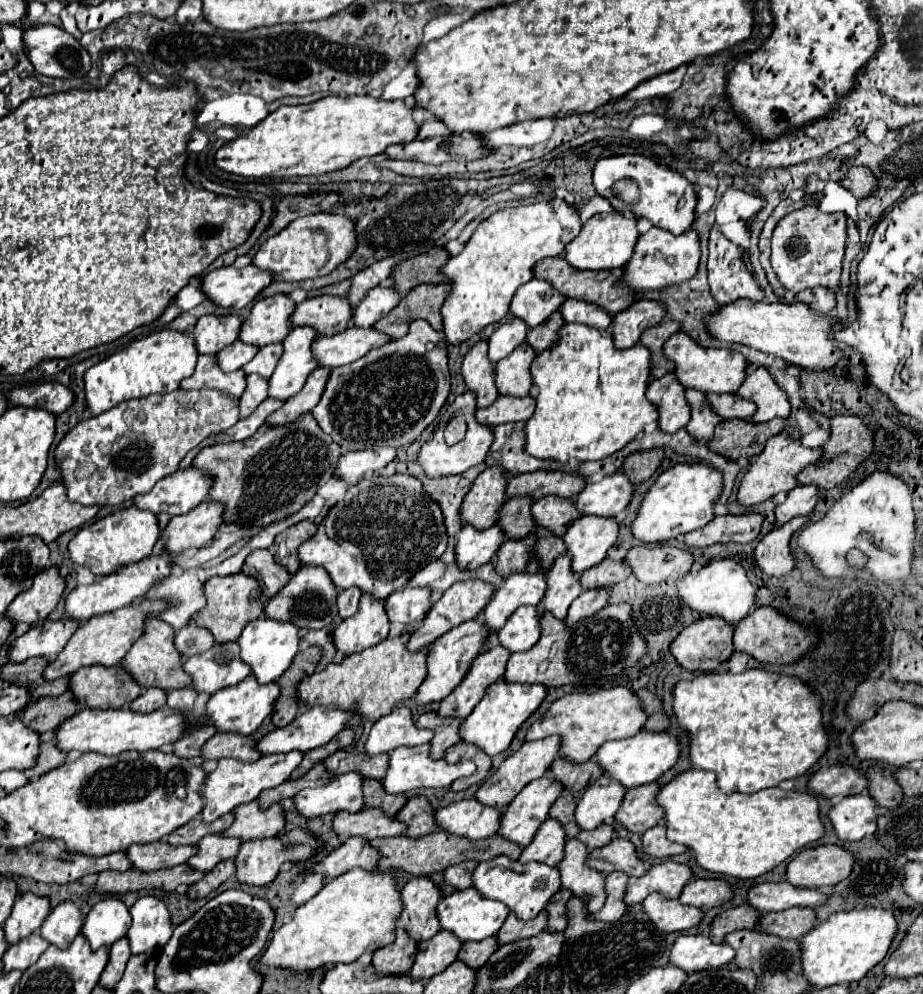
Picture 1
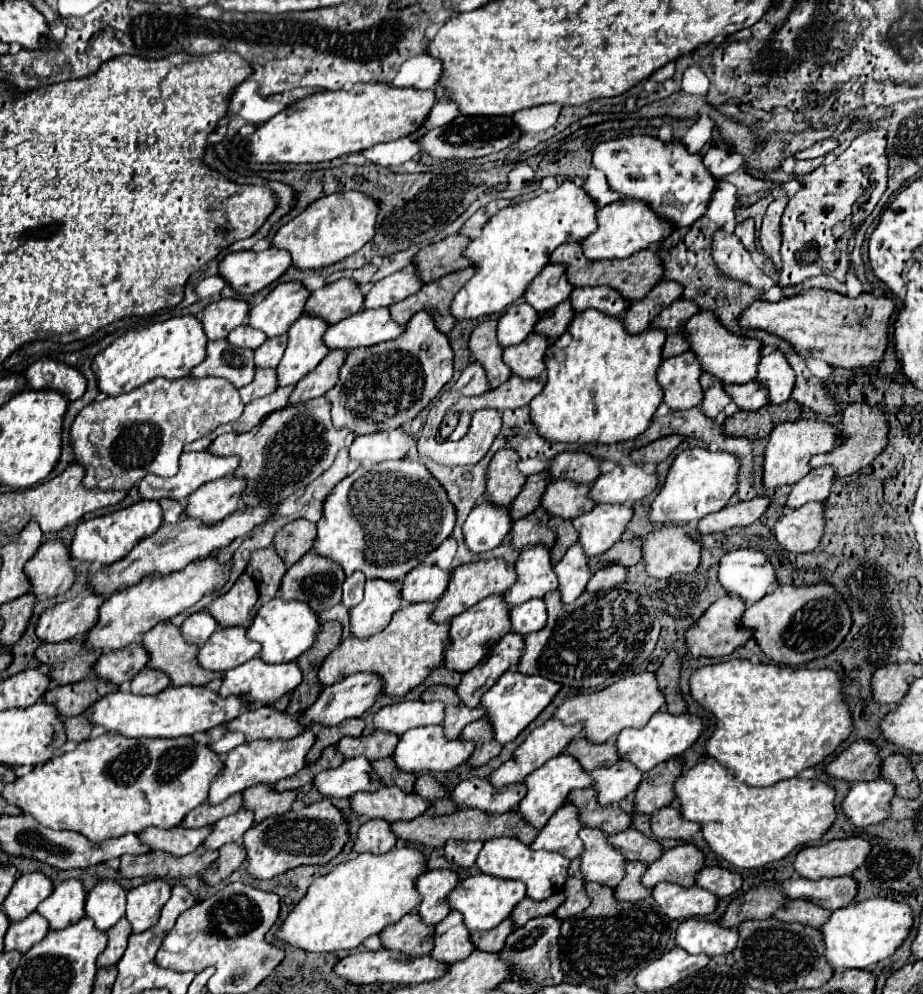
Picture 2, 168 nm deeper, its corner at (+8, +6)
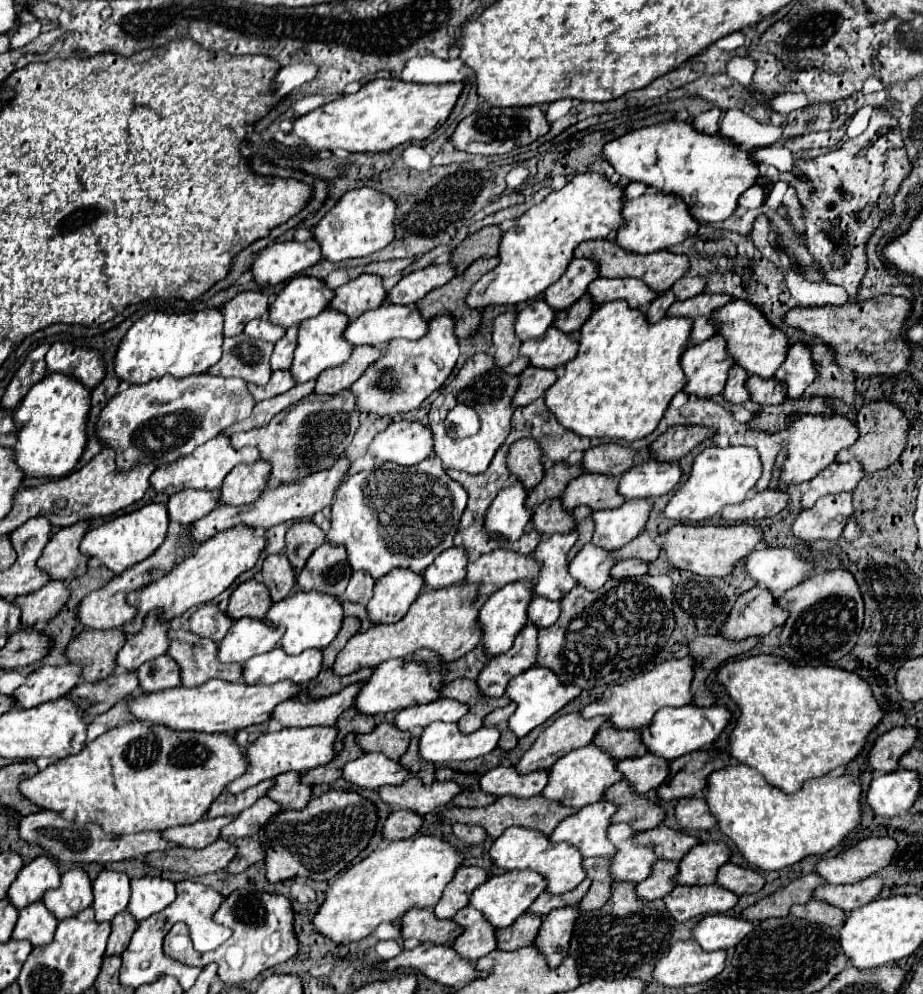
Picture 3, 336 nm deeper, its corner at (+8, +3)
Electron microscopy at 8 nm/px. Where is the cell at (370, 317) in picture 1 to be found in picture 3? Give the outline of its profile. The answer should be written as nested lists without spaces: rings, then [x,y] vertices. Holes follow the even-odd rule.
[[[430,264],[422,270],[410,272],[404,276],[388,294],[388,302],[392,304],[414,304],[424,298],[430,290],[444,286],[456,276],[456,266],[448,264]]]

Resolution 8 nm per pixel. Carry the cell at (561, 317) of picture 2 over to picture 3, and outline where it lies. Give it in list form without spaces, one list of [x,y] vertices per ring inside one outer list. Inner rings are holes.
[[[584,294],[582,300],[574,302],[570,308],[566,310],[560,310],[558,316],[556,316],[556,322],[554,326],[560,328],[562,332],[578,332],[582,328],[582,324],[590,318],[590,312],[594,312],[594,302],[592,302],[592,296],[590,294]]]

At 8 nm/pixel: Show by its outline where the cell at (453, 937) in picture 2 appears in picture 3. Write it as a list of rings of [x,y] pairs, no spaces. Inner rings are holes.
[[[466,906],[454,916],[454,922],[466,928],[454,942],[454,950],[460,956],[476,962],[478,958],[496,950],[496,928],[486,920],[486,916],[482,916],[482,912]]]

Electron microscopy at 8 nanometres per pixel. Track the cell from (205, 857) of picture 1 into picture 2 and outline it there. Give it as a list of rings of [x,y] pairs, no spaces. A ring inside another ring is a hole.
[[[238,811],[234,815],[228,815],[228,817],[216,821],[212,827],[212,833],[206,837],[206,841],[202,845],[206,849],[220,849],[226,843],[240,843],[242,835],[252,825],[252,819],[254,819],[252,813]]]

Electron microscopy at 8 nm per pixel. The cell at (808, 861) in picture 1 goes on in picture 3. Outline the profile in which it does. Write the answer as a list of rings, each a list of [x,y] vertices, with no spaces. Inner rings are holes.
[[[866,838],[834,858],[820,860],[816,872],[828,884],[858,884],[886,868],[894,858],[894,848],[894,838]]]

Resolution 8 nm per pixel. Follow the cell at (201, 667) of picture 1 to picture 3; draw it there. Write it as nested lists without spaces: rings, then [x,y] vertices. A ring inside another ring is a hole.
[[[242,618],[232,624],[226,638],[218,644],[220,646],[218,658],[226,664],[230,662],[244,664],[252,656],[276,648],[280,638],[282,638],[282,628],[268,626],[264,620]]]

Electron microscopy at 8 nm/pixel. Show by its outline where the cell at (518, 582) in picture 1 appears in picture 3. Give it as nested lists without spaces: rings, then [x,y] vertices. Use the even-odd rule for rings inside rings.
[[[578,532],[570,534],[552,534],[542,538],[538,548],[534,550],[534,558],[542,560],[540,576],[536,578],[534,594],[546,596],[550,600],[560,600],[566,592],[570,592],[578,582],[568,572],[568,552],[576,544]]]

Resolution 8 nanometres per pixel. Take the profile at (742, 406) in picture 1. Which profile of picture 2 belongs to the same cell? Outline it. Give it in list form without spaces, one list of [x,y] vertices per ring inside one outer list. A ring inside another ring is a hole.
[[[756,381],[744,385],[724,385],[724,389],[730,395],[732,403],[736,403],[742,411],[758,411],[768,403],[766,389],[762,389],[762,385]]]

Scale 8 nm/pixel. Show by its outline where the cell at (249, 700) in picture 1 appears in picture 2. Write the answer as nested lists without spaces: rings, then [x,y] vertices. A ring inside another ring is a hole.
[[[254,657],[246,663],[242,663],[236,669],[230,669],[228,673],[224,673],[222,677],[222,687],[218,689],[220,697],[242,697],[242,701],[246,701],[248,705],[270,705],[276,699],[280,699],[284,693],[290,693],[296,689],[296,685],[302,681],[302,673],[298,669],[298,665],[294,661],[290,663],[278,663],[278,665],[270,665],[264,663],[260,657]]]

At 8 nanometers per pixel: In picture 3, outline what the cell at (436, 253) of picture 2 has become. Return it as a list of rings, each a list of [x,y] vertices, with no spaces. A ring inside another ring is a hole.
[[[486,226],[476,234],[468,236],[460,248],[454,250],[452,262],[456,264],[456,272],[462,274],[474,260],[482,256],[498,256],[498,244],[504,230],[500,226]]]

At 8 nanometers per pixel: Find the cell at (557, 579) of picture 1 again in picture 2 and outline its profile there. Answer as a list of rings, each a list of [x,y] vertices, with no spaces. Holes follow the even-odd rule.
[[[572,545],[566,555],[554,565],[554,573],[558,577],[558,591],[562,595],[562,603],[572,603],[584,593],[584,587],[590,579],[588,557],[584,555],[580,545]]]

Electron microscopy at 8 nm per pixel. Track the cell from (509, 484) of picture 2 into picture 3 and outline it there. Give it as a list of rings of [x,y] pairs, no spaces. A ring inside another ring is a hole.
[[[522,438],[512,444],[508,454],[510,472],[522,480],[524,488],[534,488],[544,478],[544,456],[538,440]]]

